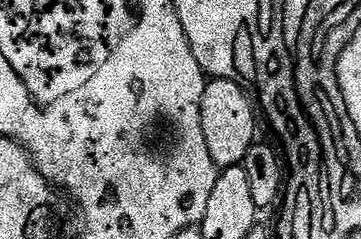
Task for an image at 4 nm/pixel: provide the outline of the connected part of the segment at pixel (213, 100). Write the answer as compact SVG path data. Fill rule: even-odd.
M212 78L205 85L200 105L200 131L206 140L206 148L210 150L210 160L214 160L216 167L239 166L243 163L246 152L250 152L257 141L256 118L258 122L253 99L246 93L245 87L225 78Z

